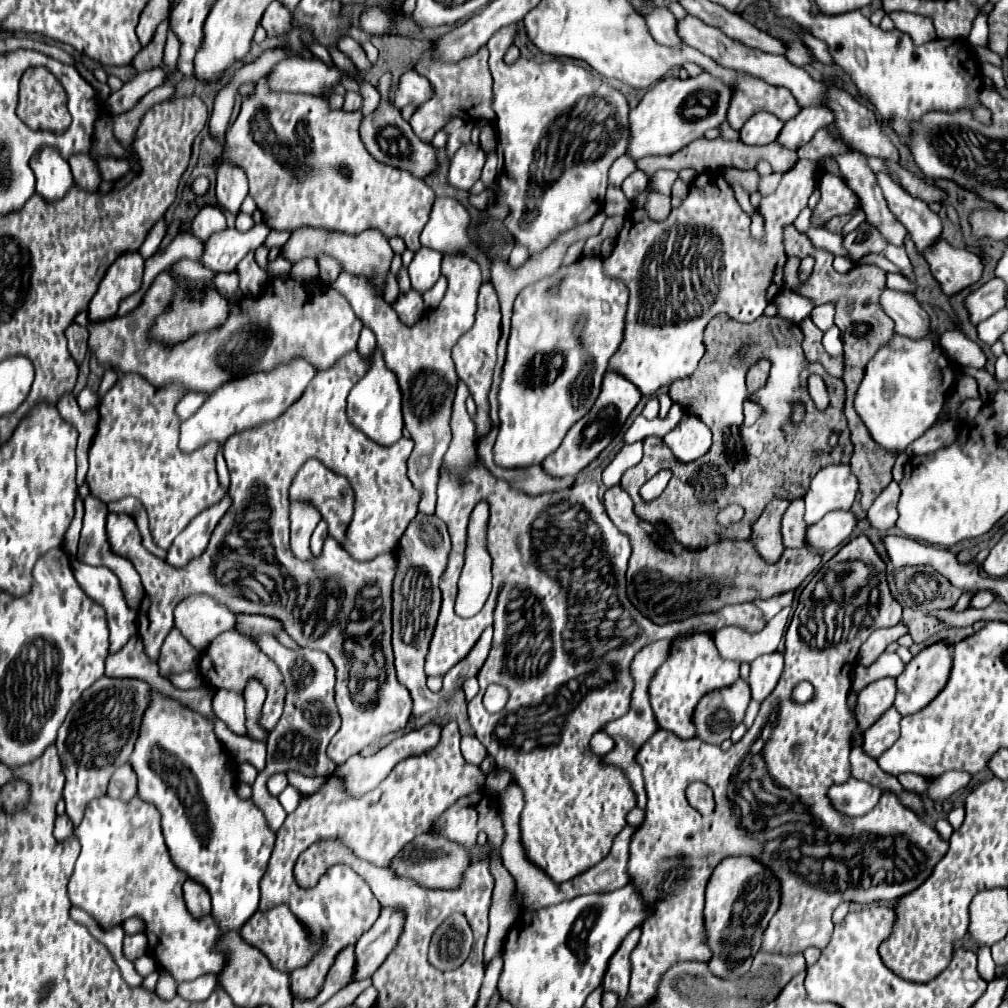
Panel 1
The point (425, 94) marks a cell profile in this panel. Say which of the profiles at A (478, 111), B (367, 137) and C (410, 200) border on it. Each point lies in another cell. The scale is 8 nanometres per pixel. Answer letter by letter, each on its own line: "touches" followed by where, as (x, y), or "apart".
A: touches (430, 83)
B: touches (393, 100)
C: apart

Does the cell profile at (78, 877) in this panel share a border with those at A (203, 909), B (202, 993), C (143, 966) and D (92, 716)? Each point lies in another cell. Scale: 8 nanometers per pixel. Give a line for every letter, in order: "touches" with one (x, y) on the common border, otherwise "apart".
A: touches (187, 904)
B: touches (198, 976)
C: touches (153, 958)
D: touches (86, 808)

